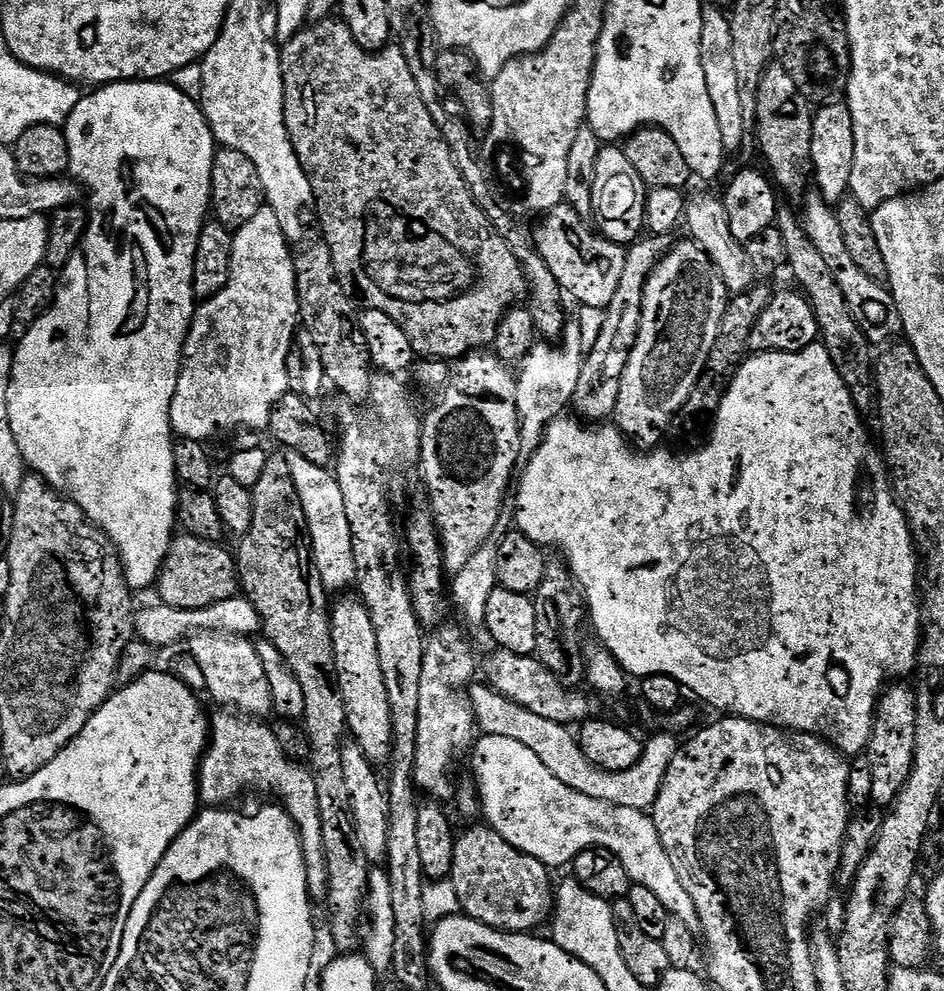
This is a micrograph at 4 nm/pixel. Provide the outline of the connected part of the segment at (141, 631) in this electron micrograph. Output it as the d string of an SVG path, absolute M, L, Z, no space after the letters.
M237 594L218 602L214 606L186 610L175 608L163 602L155 602L149 608L135 613L134 632L139 639L144 640L155 650L172 648L175 644L182 645L200 632L219 632L233 637L252 638L255 632L261 631L262 625L258 610L254 610L252 603L242 594Z

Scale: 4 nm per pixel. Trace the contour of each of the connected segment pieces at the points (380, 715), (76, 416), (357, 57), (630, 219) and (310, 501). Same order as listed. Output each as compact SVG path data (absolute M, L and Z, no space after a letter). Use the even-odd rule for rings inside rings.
M357 597L344 598L331 607L331 640L334 642L338 684L343 694L348 732L373 766L387 765L392 758L393 719L378 655L378 638L369 612Z
M129 80L119 84L106 84L97 87L92 92L80 99L77 106L74 107L70 113L68 121L64 124L64 136L68 140L70 146L70 172L73 177L81 185L82 183L88 187L88 204L86 203L86 211L88 214L88 231L84 233L82 242L74 250L74 254L68 259L68 263L62 269L62 275L58 280L58 287L56 290L56 299L52 303L52 307L48 308L44 314L37 321L27 325L24 337L20 340L20 345L15 345L14 355L12 357L12 374L10 383L8 385L8 417L10 418L10 430L14 430L14 438L18 442L18 450L22 454L25 465L33 473L44 477L44 481L48 483L51 488L56 491L65 493L68 499L72 500L80 507L81 510L88 516L96 527L102 529L103 532L110 538L110 542L118 550L120 561L124 567L124 577L128 580L128 587L133 590L139 588L148 588L157 583L160 579L160 570L164 566L165 560L168 559L168 551L172 548L172 541L178 532L178 477L175 466L175 450L174 433L172 430L172 423L170 422L170 402L174 398L174 390L178 386L178 378L180 377L180 365L184 355L184 340L188 337L188 328L192 325L192 314L198 307L198 301L192 293L192 279L194 278L194 262L195 262L195 248L198 246L200 231L204 228L206 217L210 212L210 205L212 202L212 167L214 166L214 158L218 151L216 139L212 136L210 126L206 122L204 112L200 108L199 103L195 99L192 100L180 88L175 88L174 85L168 84L172 82L161 82L158 80Z
M343 19L317 20L301 28L294 38L283 41L280 69L284 83L284 125L312 187L314 209L320 215L320 228L324 231L322 240L330 250L342 290L357 305L394 318L417 357L455 362L495 345L502 318L528 296L528 280L510 246L506 246L478 202L474 202L474 194L470 194L450 146L442 138L437 117L432 117L433 109L418 94L414 74L410 74L400 47L367 52L354 42L354 34L350 34ZM458 254L474 256L468 258L470 264L458 264ZM420 276L430 276L434 282L480 280L476 286L480 290L444 304L442 322L440 304L410 304L400 300L400 292L398 296L394 292L394 282L412 282L410 278ZM460 300L464 310L462 322L458 322L456 312L456 302Z
M601 147L598 154L598 170L590 173L590 179L592 181L592 214L600 235L615 244L625 246L635 244L641 239L646 228L645 216L649 189L645 188L642 178L638 178L638 170L630 166L630 158L626 158L623 147Z
M287 451L285 453L293 475L294 486L302 501L306 513L309 536L311 538L312 555L316 557L316 565L323 586L330 594L355 585L357 571L354 565L353 539L350 537L350 522L347 521L346 506L343 505L341 487L338 486L335 473L329 469L315 466L300 454Z

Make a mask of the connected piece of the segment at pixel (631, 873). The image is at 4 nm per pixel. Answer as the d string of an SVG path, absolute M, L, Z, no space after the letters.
M481 735L480 741L472 748L472 776L480 812L485 816L487 827L502 834L510 846L522 850L530 858L542 862L549 870L556 870L571 865L577 854L587 848L605 848L610 850L626 866L626 874L633 885L641 884L662 902L669 917L681 920L690 931L701 931L698 910L694 910L694 898L690 898L686 886L678 879L674 870L674 862L670 862L670 854L666 854L666 846L662 846L662 838L658 838L658 830L654 826L651 815L647 811L630 810L626 806L614 806L610 802L598 802L598 798L586 798L586 794L578 794L578 790L570 790L563 782L558 782L546 766L522 742L514 742L514 738Z

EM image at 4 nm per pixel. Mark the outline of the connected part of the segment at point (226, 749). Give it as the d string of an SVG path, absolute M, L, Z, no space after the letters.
M220 710L210 720L210 739L207 749L200 762L198 783L200 785L201 801L208 808L228 806L235 796L243 794L247 788L261 788L264 792L273 792L285 812L296 824L296 830L300 834L300 845L304 851L304 865L308 871L308 891L313 897L323 897L328 891L327 854L323 848L322 814L319 813L317 787L311 771L302 763L295 764L284 753L280 740L265 725L266 722L251 718L230 710Z

